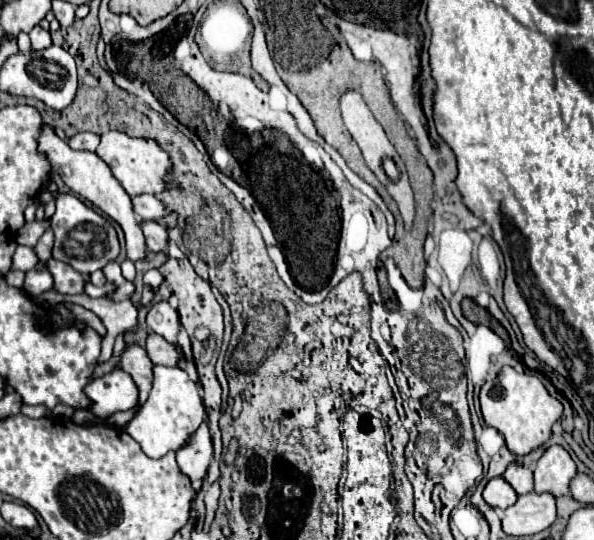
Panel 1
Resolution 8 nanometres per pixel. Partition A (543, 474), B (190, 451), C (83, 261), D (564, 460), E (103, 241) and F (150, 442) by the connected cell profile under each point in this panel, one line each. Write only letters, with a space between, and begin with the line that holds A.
A D
B
C E
F

